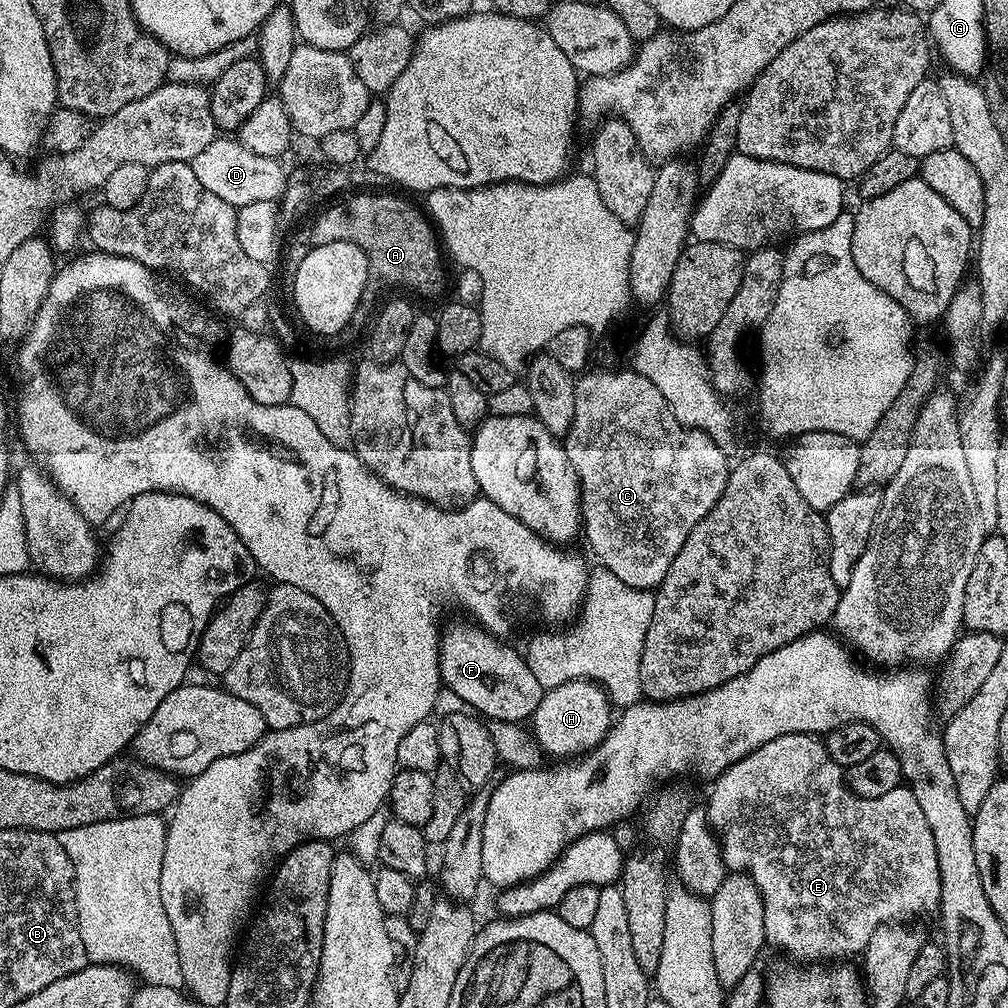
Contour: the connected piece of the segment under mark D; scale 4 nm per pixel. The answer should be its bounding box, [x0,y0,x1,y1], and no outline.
[190,138,288,209]

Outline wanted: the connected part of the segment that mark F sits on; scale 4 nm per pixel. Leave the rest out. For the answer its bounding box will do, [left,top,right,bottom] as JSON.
[440,622,545,722]

